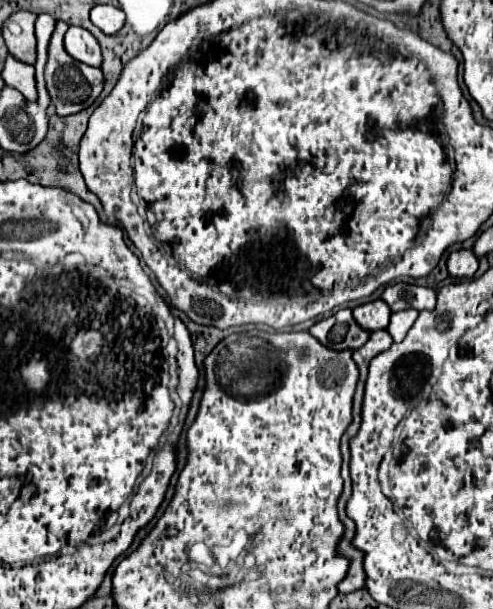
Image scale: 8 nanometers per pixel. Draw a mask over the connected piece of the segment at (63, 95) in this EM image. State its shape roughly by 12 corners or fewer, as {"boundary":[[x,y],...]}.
{"boundary":[[56,21],[44,69],[58,115],[94,101],[102,71],[64,51],[68,25]]}

